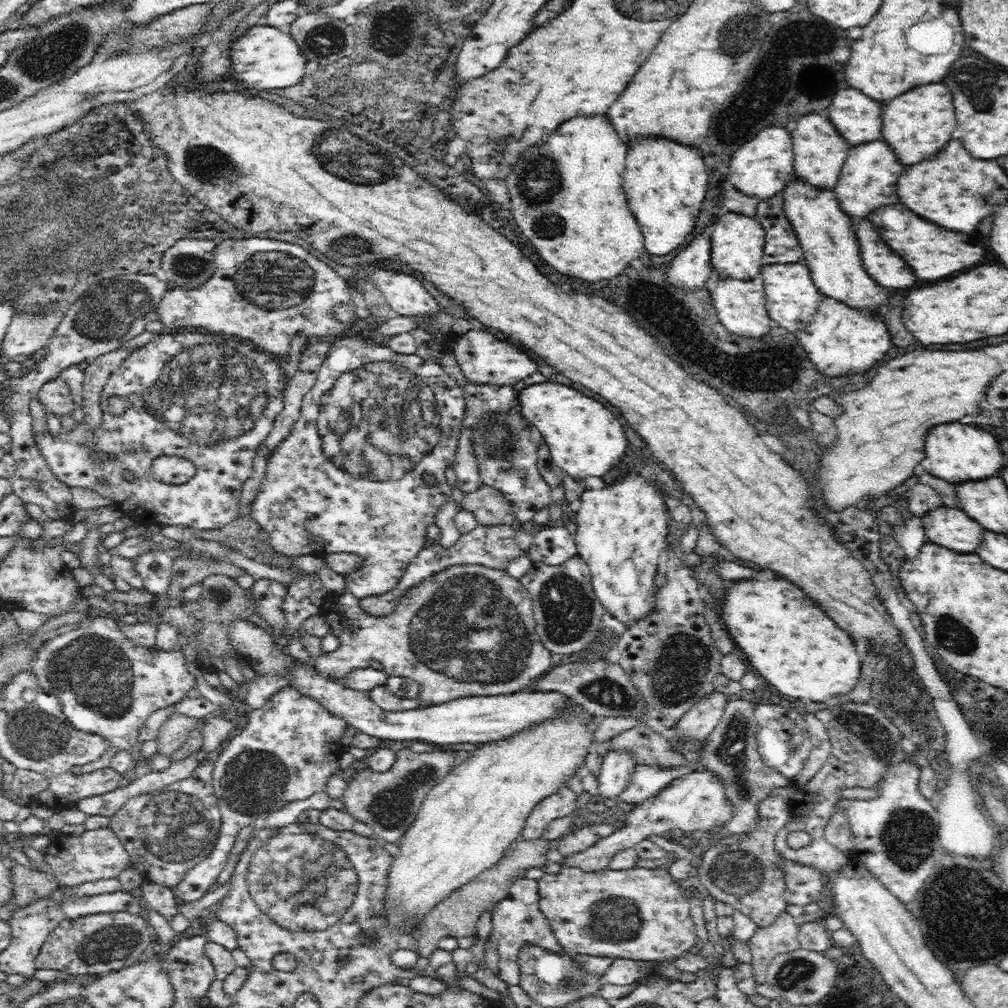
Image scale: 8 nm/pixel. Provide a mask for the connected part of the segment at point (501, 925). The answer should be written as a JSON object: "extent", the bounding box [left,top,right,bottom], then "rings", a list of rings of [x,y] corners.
{"extent":[490,878,561,987],"rings":[[[520,878],[511,884],[507,895],[498,901],[490,910],[492,931],[490,939],[500,949],[500,962],[497,973],[507,982],[508,987],[518,985],[519,970],[515,963],[518,947],[522,943],[539,944],[542,947],[560,952],[561,946],[557,943],[550,928],[550,921],[539,909],[537,881],[532,878]]]}

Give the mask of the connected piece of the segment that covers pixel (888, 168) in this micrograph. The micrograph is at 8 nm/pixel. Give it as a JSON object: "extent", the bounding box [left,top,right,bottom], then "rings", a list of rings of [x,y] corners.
{"extent":[831,142,902,220],"rings":[[[872,142],[858,148],[849,149],[846,160],[840,167],[836,184],[831,188],[835,200],[838,201],[838,208],[853,220],[862,220],[870,210],[882,206],[882,204],[894,204],[898,202],[898,176],[902,168],[894,160],[892,152],[886,148],[886,144]]]}

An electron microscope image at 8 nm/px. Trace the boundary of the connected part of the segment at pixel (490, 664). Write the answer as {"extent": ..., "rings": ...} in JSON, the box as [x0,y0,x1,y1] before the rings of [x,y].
{"extent":[313,564,552,706],"rings":[[[480,564],[450,566],[450,568],[446,568],[444,572],[440,572],[437,576],[422,582],[419,588],[412,590],[407,596],[402,597],[402,601],[397,607],[397,610],[388,617],[374,618],[364,614],[364,612],[360,610],[360,607],[358,607],[358,599],[348,592],[348,590],[346,590],[345,594],[338,596],[336,600],[332,600],[332,603],[326,602],[322,613],[334,634],[340,639],[341,646],[335,652],[327,653],[313,663],[318,671],[336,680],[348,680],[356,670],[368,667],[368,662],[370,662],[372,658],[376,658],[382,662],[383,669],[388,671],[390,676],[406,676],[419,682],[422,686],[422,690],[419,694],[422,699],[429,701],[428,706],[448,703],[451,700],[461,699],[462,697],[492,696],[492,694],[513,695],[522,692],[524,688],[530,686],[532,680],[536,680],[536,678],[541,679],[544,674],[552,668],[551,655],[542,647],[542,643],[540,643],[535,631],[536,622],[533,616],[533,605],[532,601],[530,601],[530,594],[526,591],[526,588],[520,585],[518,579],[512,578],[512,576],[509,576],[505,571],[486,568]]]}

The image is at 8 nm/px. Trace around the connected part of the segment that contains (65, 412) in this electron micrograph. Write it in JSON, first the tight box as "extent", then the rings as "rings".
{"extent":[37,375,76,420],"rings":[[[64,375],[51,380],[40,388],[37,395],[38,404],[44,412],[52,414],[58,420],[64,420],[66,416],[72,416],[76,410],[72,394],[72,387],[69,377]]]}

